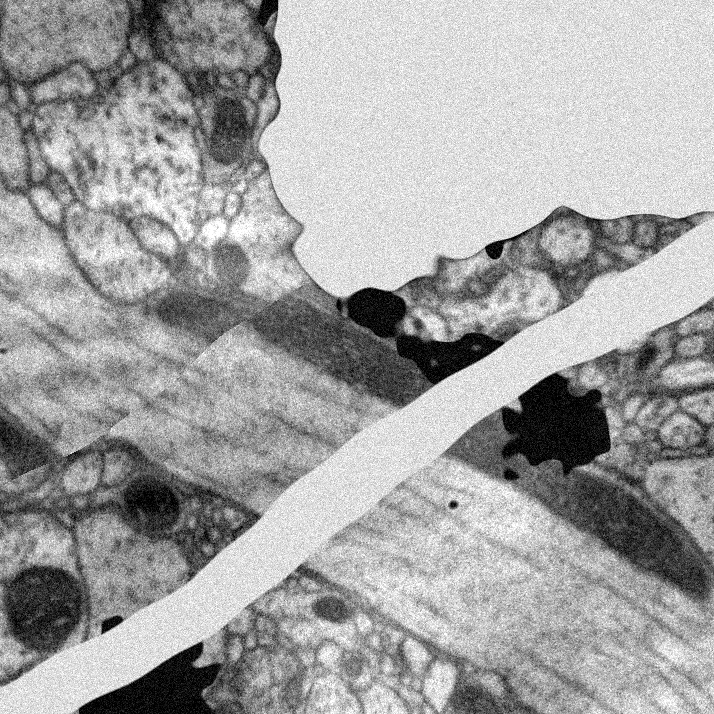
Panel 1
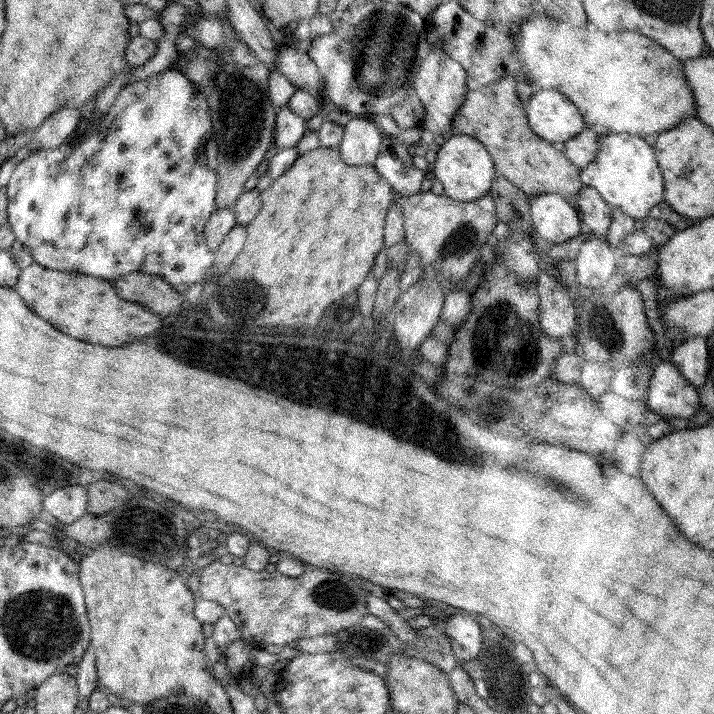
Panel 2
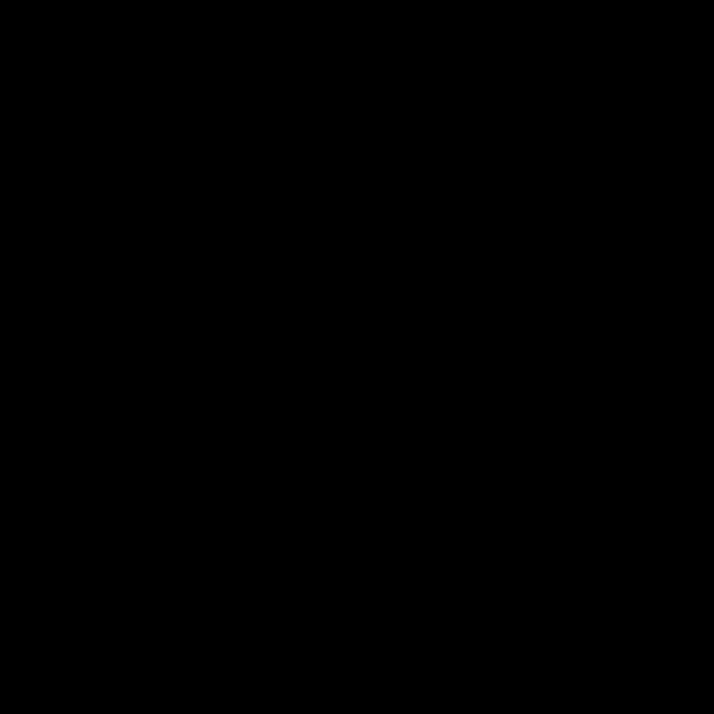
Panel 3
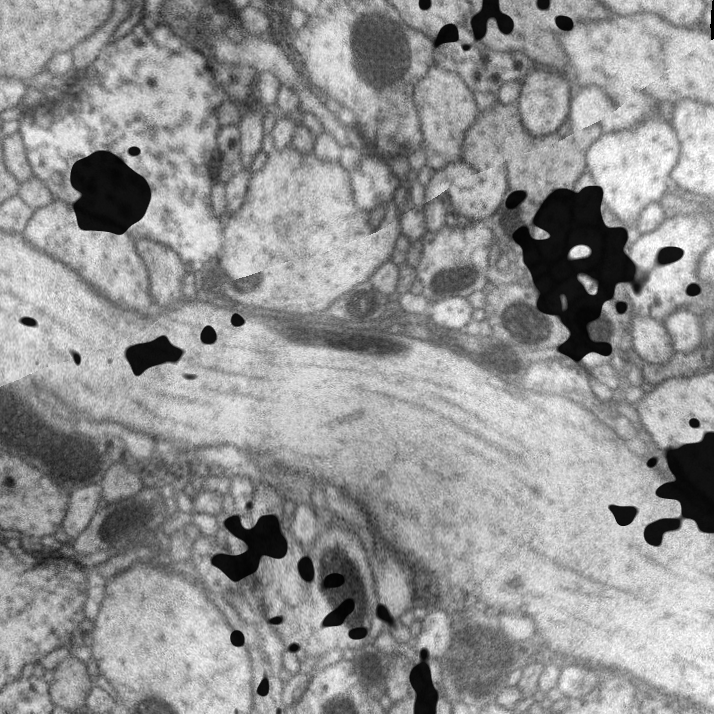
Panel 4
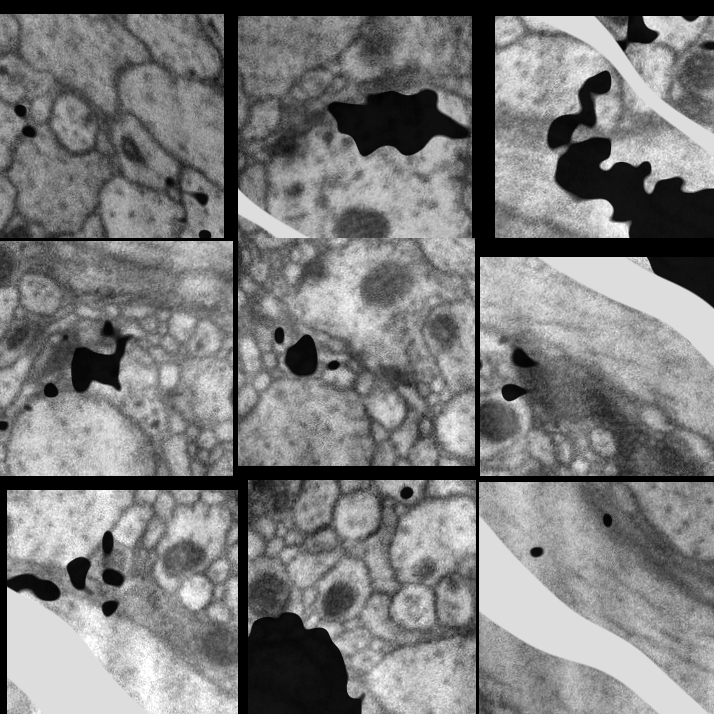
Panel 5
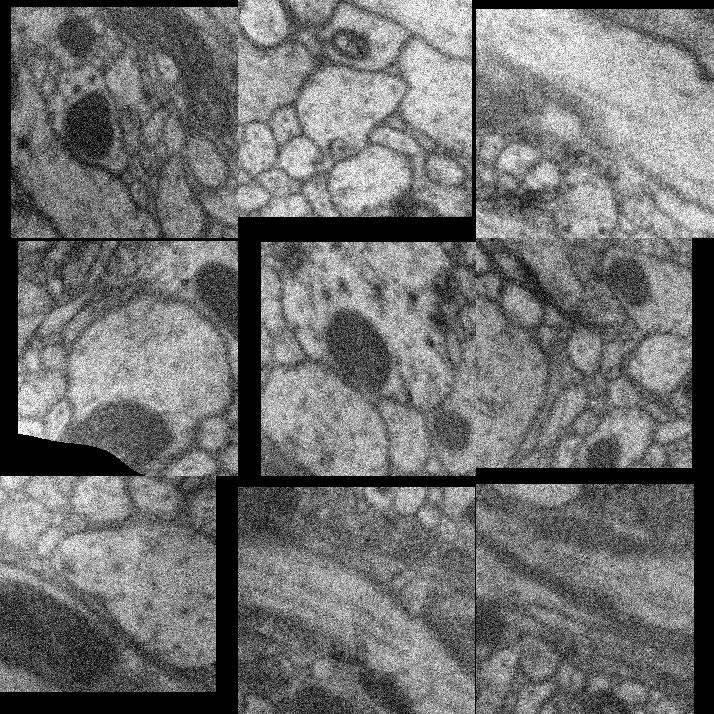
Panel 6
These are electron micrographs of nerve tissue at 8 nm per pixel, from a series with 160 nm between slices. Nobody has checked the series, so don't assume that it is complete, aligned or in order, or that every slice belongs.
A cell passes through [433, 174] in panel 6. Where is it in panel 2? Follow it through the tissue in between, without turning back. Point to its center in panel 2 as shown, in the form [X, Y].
[699, 315]

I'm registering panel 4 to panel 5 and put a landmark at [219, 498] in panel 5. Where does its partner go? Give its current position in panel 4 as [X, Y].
[468, 234]

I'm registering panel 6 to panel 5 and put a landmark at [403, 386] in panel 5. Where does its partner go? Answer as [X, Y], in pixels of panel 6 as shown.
[587, 320]

